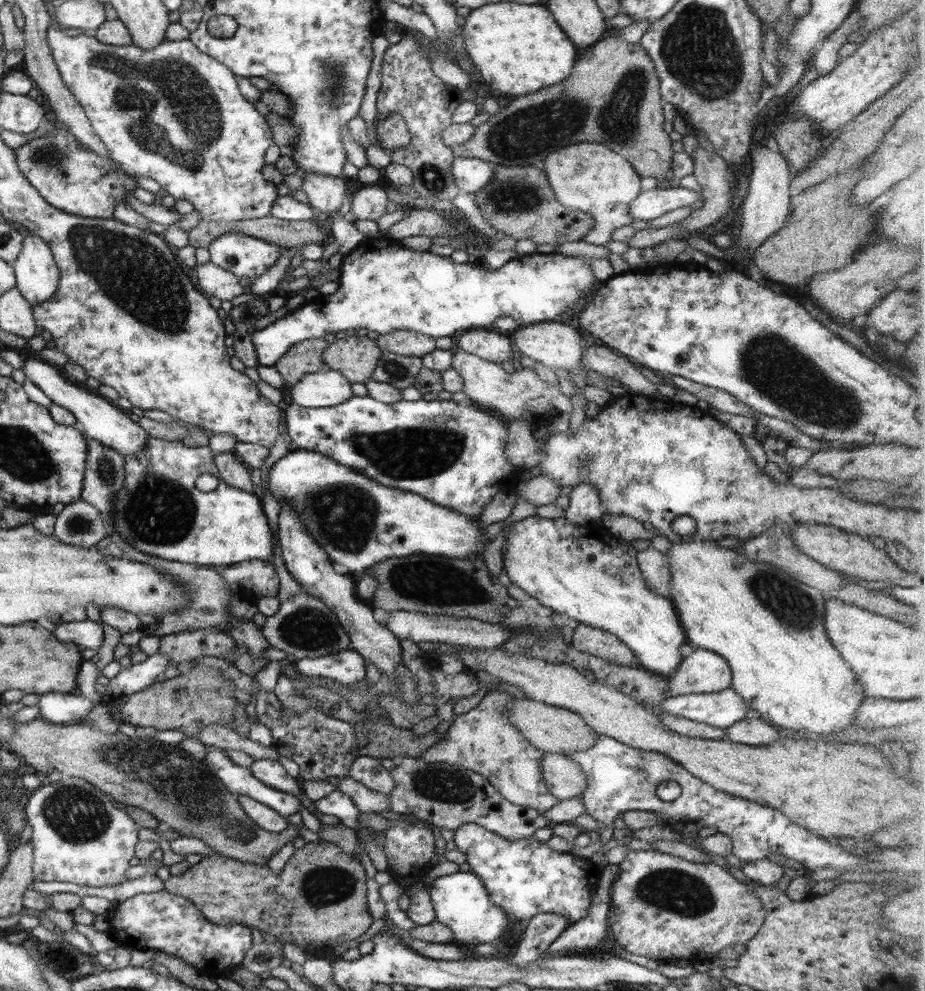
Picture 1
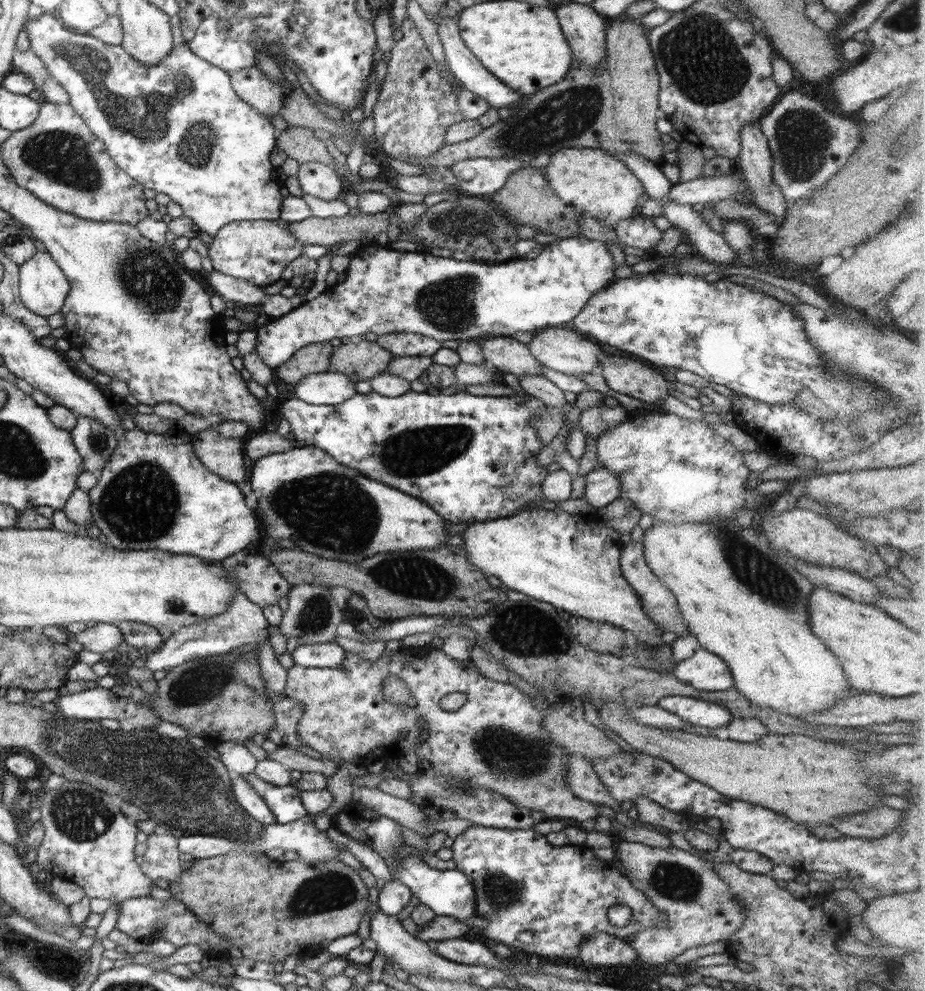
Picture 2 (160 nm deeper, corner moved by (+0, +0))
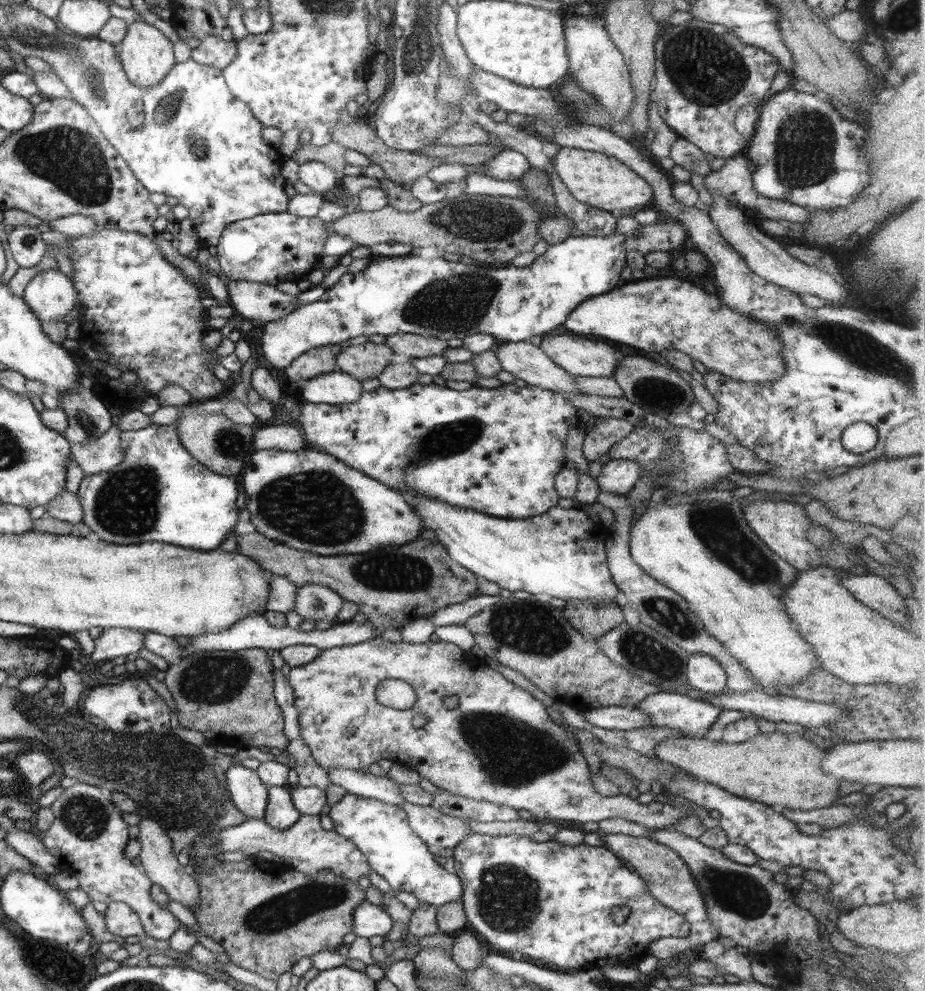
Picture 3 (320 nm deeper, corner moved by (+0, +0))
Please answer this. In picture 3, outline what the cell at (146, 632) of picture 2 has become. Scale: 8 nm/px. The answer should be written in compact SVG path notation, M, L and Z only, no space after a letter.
M144 632L144 648L164 658L169 664L165 670L165 684L171 692L178 710L180 727L202 732L210 742L237 745L241 749L250 746L268 746L285 749L288 746L284 734L284 714L274 696L273 662L270 653L260 648L248 648L240 651L200 650L196 654L182 657L182 648L173 637L156 632Z

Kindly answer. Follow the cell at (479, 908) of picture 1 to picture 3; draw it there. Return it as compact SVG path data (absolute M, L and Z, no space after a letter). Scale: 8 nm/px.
M346 793L342 800L331 806L328 816L333 820L335 832L346 840L352 841L358 850L366 856L371 870L383 876L393 890L412 893L422 903L436 906L461 900L462 880L456 873L452 874L446 871L442 865L434 860L433 849L429 848L426 842L412 830L407 819L407 812L404 812L404 809L384 801Z

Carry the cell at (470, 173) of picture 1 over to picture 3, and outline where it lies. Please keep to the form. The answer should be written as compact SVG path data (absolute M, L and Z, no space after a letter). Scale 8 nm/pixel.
M502 150L500 155L496 155L490 163L484 163L487 166L484 176L490 176L498 180L514 180L520 179L527 175L531 165L526 160L524 154L515 152L514 150Z

